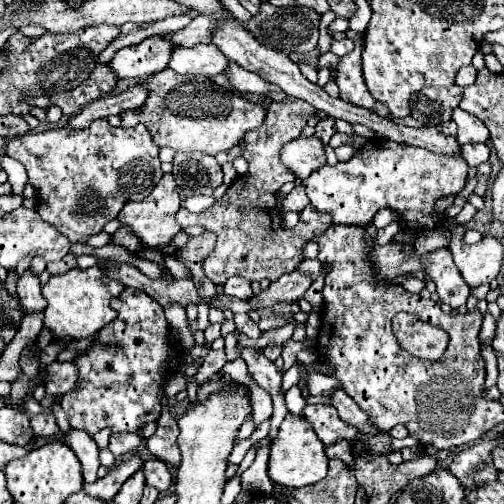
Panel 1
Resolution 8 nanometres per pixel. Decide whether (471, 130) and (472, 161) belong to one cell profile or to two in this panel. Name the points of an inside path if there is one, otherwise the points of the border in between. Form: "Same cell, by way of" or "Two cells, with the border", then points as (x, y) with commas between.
Two cells, with the border (462, 146), (466, 145), (467, 143), (487, 143)

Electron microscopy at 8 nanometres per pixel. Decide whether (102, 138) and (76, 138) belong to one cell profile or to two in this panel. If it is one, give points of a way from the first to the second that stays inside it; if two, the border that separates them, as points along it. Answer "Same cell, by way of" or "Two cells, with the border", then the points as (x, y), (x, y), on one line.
Same cell, by way of (77, 139)

